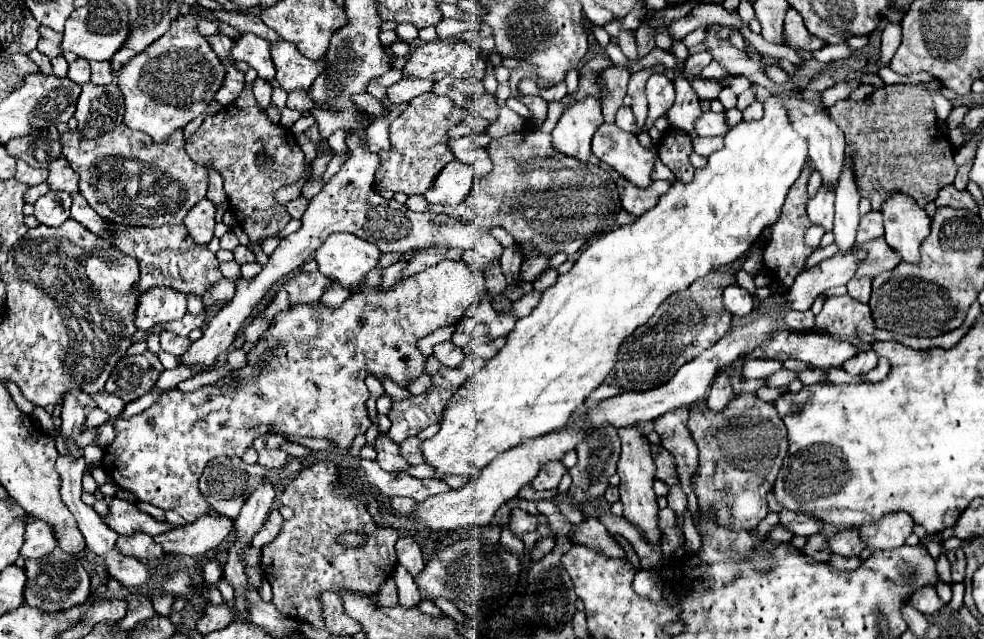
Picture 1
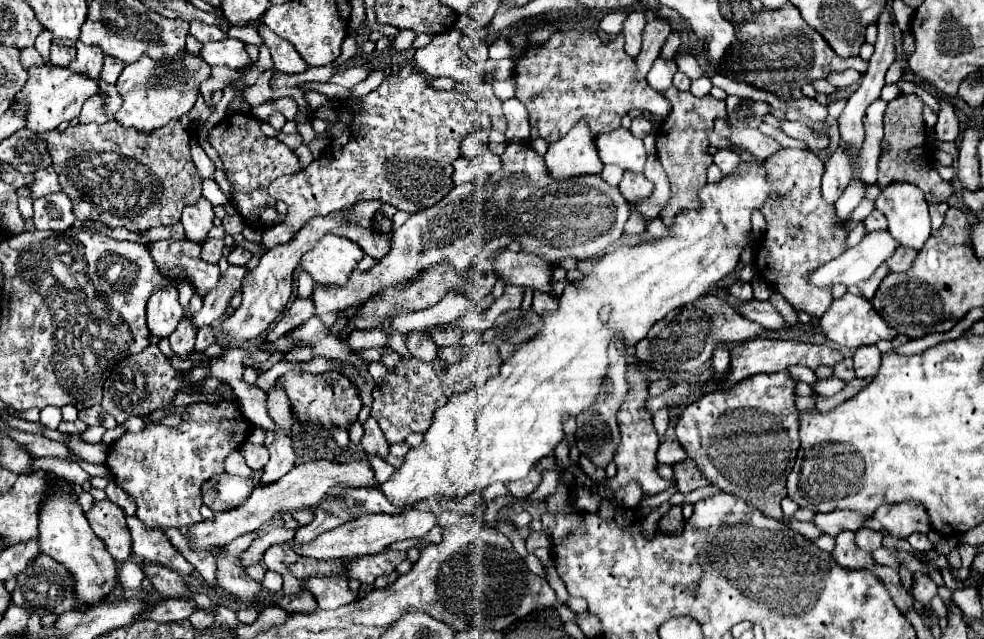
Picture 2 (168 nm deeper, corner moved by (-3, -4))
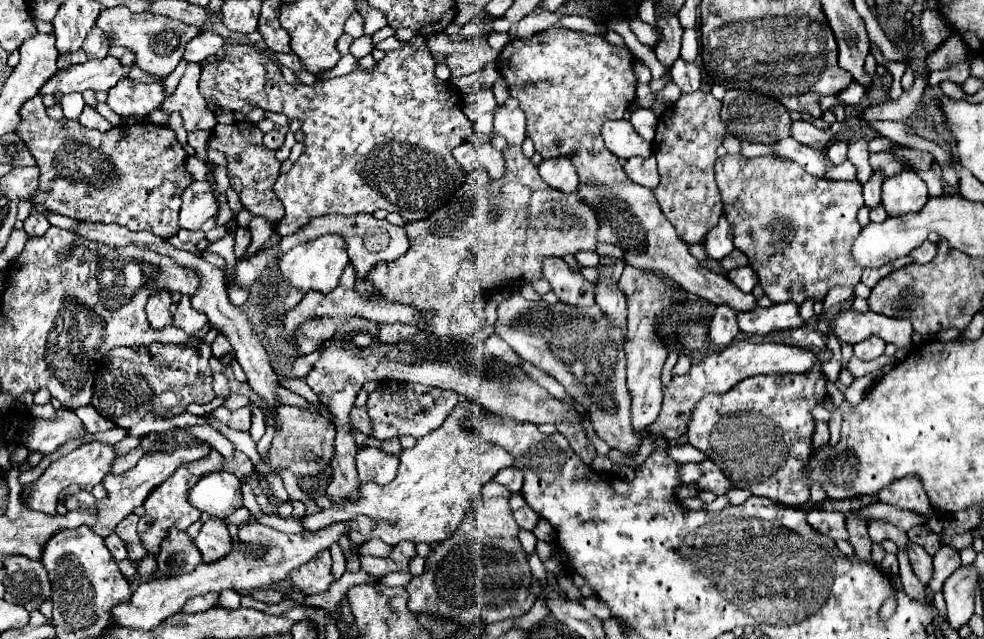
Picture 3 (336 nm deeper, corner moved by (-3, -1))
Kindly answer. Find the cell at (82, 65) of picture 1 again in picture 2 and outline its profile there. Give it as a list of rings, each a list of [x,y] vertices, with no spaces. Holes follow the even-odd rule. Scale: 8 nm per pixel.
[[[76,42],[76,48],[78,48],[78,56],[76,56],[76,60],[72,60],[70,70],[96,78],[102,70],[102,62],[104,62],[102,48],[100,46],[88,46],[82,42]]]

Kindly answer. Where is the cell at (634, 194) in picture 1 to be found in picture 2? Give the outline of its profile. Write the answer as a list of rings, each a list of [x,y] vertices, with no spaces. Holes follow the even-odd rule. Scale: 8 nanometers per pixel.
[[[624,172],[624,178],[620,182],[620,192],[628,202],[634,202],[640,196],[648,196],[652,194],[654,184],[644,176],[644,174],[636,174],[636,172]]]

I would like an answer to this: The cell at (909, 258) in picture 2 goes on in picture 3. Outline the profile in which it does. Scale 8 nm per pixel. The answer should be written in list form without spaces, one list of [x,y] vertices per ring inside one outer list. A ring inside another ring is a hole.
[[[924,241],[920,247],[916,247],[910,257],[914,259],[914,263],[928,263],[932,261],[932,257],[936,255],[936,245],[930,243],[930,241]]]

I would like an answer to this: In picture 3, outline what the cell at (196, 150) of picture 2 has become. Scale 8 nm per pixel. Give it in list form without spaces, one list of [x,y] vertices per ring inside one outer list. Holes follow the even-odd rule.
[[[188,63],[176,91],[162,105],[162,109],[166,111],[178,111],[182,115],[184,129],[188,133],[196,129],[214,129],[214,125],[218,123],[216,115],[208,109],[208,101],[198,91],[200,71],[202,67],[198,63]]]

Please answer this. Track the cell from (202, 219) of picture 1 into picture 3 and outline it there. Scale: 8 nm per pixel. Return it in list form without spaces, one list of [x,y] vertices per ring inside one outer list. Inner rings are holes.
[[[192,181],[190,187],[182,193],[182,207],[180,207],[180,227],[198,231],[204,221],[218,213],[216,199],[212,189],[204,181]]]

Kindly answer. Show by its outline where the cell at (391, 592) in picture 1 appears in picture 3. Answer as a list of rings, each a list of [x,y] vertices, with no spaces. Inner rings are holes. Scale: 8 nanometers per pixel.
[[[388,573],[380,579],[380,583],[388,585],[388,587],[394,587],[394,585],[406,585],[410,579],[412,579],[410,573]]]

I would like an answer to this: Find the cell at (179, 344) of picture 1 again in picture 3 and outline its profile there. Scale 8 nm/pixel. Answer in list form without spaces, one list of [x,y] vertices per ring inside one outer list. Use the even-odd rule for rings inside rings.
[[[184,295],[184,297],[180,299],[180,303],[178,303],[178,311],[174,313],[174,327],[182,329],[188,337],[192,337],[192,335],[196,335],[196,333],[202,329],[202,325],[204,325],[206,321],[208,321],[208,319],[206,319],[202,313],[198,313],[196,309],[192,309],[190,297]]]

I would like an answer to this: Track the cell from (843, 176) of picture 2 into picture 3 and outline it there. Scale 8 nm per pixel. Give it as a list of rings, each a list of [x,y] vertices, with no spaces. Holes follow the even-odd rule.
[[[836,141],[836,143],[832,143],[832,145],[826,149],[826,153],[828,153],[830,161],[838,165],[838,163],[846,161],[846,149],[848,149],[848,145],[846,145],[844,141]]]

